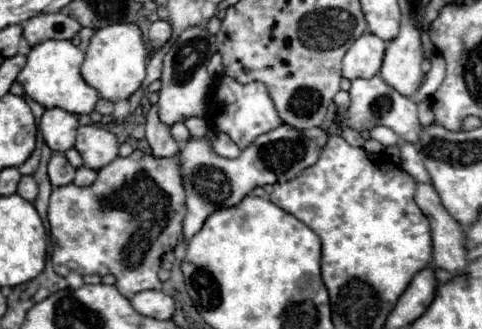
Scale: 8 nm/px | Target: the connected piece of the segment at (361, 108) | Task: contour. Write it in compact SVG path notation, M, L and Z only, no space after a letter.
M373 76L369 80L353 80L349 94L351 94L351 106L347 112L341 114L339 120L335 120L337 126L351 126L355 130L371 130L373 126L383 124L391 128L403 142L411 142L411 144L419 142L421 124L417 120L417 104L411 98L401 96L397 90L387 86L379 76Z

